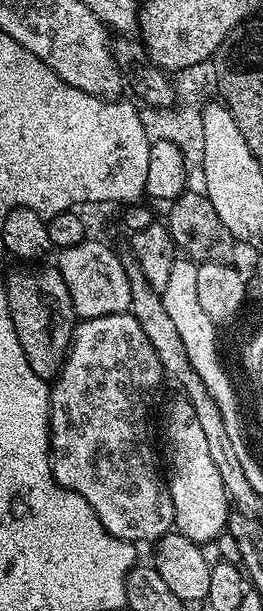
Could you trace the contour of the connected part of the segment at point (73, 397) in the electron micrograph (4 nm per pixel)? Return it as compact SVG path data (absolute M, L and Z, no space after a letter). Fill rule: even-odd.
M127 312L81 319L75 325L66 363L50 386L50 467L54 479L84 496L112 536L135 544L157 543L174 526L170 488L163 471L158 471L160 458L154 455L150 439L150 405L162 386L162 378L164 371L156 348L152 348L133 314Z

